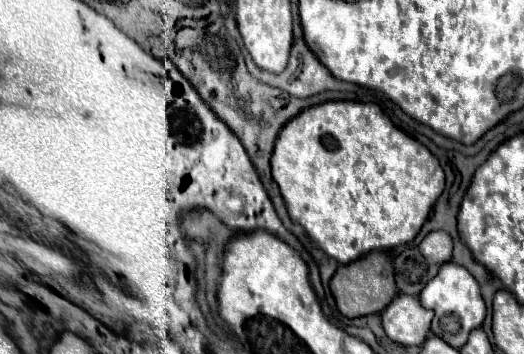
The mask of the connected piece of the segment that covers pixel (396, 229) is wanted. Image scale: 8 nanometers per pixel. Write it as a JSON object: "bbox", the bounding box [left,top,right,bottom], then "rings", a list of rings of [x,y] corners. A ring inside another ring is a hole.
{"bbox":[272,102,444,264],"rings":[[[324,102],[324,104],[318,104],[318,106],[312,106],[304,112],[300,112],[296,118],[292,118],[282,130],[280,130],[280,136],[276,140],[276,146],[274,146],[274,154],[272,154],[272,176],[282,192],[282,198],[288,206],[288,212],[290,212],[290,218],[294,222],[298,222],[306,232],[308,236],[328,254],[332,256],[334,260],[338,260],[340,264],[348,264],[348,262],[354,262],[362,256],[366,256],[368,252],[372,250],[388,250],[388,248],[396,248],[396,246],[402,246],[402,244],[408,244],[416,238],[416,234],[420,232],[422,224],[426,222],[434,202],[438,200],[438,196],[442,194],[444,190],[444,170],[438,162],[438,158],[420,142],[416,142],[414,138],[410,138],[408,134],[404,134],[402,130],[398,130],[390,118],[382,112],[382,108],[378,104],[362,104],[362,102]]]}

